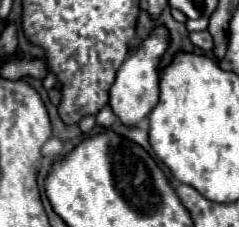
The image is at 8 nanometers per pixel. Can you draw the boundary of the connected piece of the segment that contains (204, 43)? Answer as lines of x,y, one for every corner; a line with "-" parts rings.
194,31
194,33
190,33
190,41
192,41
196,47
200,47
202,51
210,51
210,49
214,47
212,35
210,35
208,31

